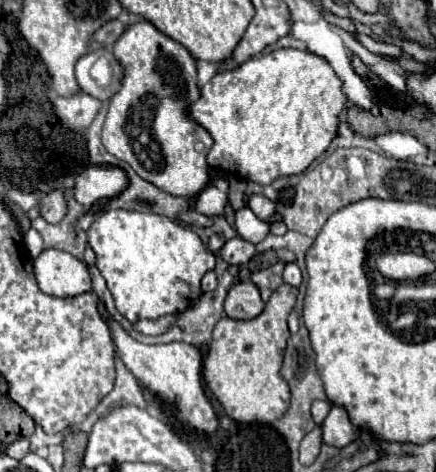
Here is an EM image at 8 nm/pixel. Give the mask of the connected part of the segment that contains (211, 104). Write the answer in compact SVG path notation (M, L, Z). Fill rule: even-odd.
M281 48L265 56L255 56L235 70L215 74L201 88L201 98L187 108L187 114L213 138L213 146L207 156L210 167L267 186L281 176L301 174L329 148L331 140L337 136L337 114L343 112L345 102L347 98L341 90L341 80L321 56L305 50Z

